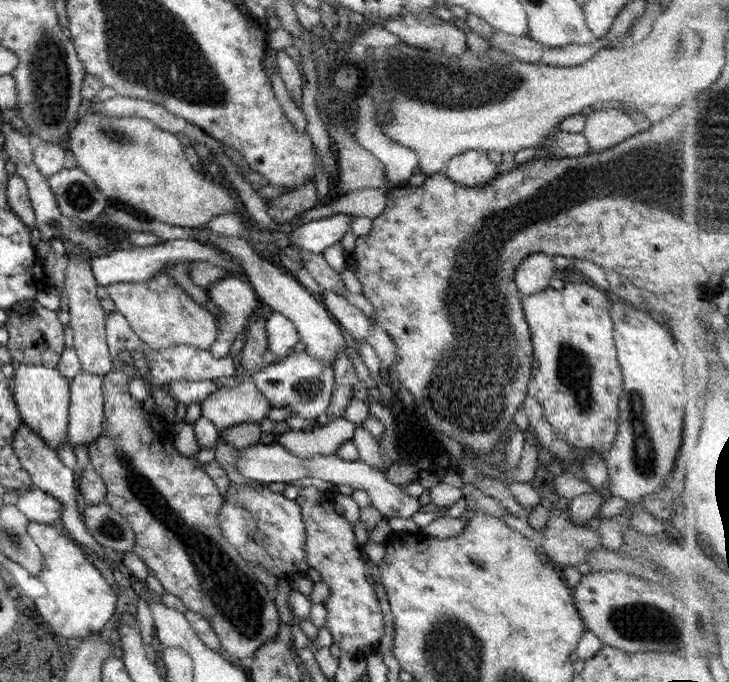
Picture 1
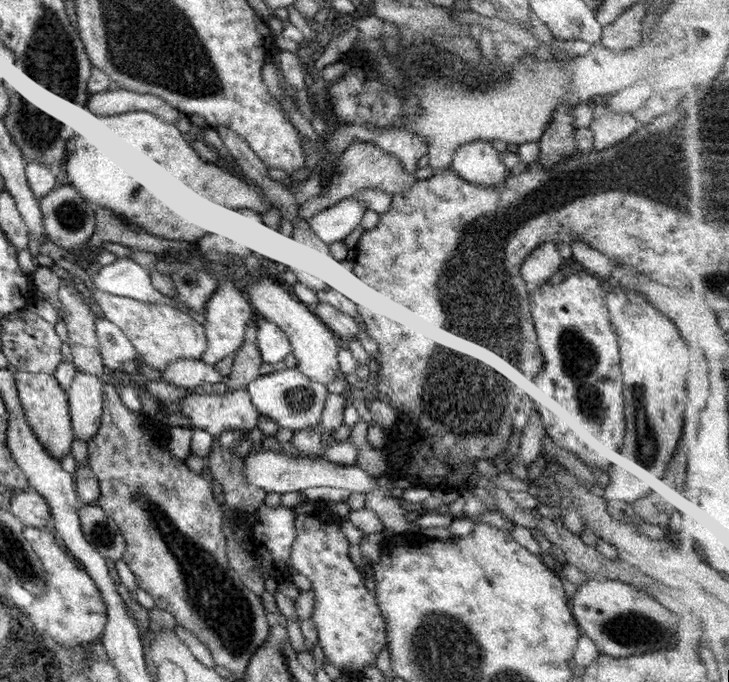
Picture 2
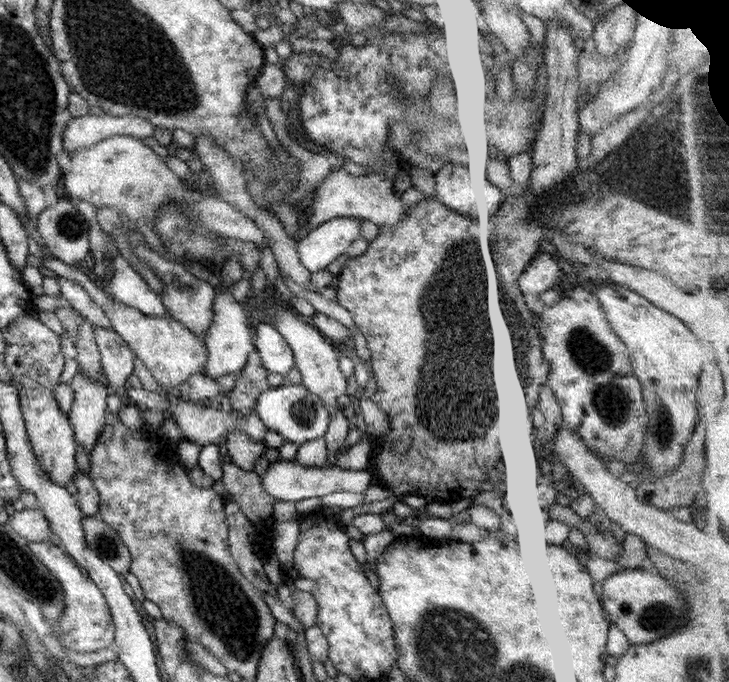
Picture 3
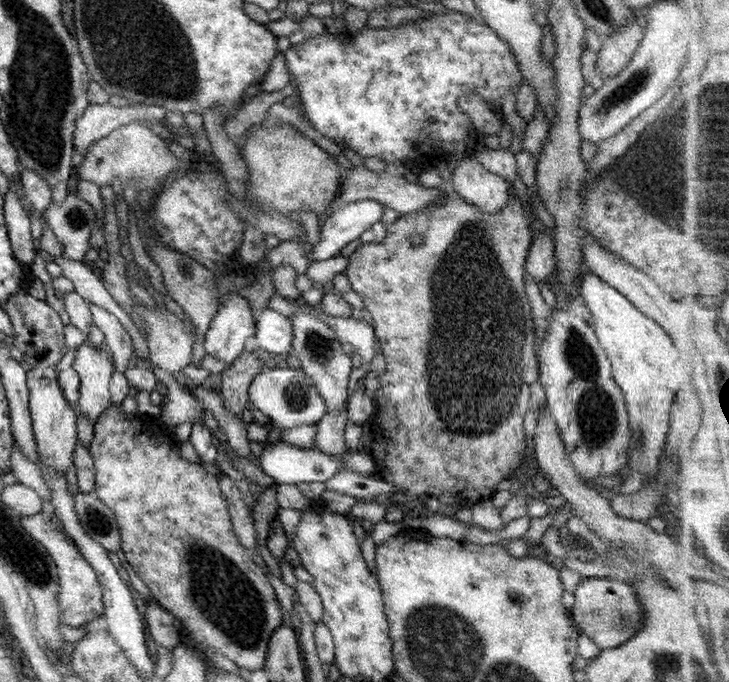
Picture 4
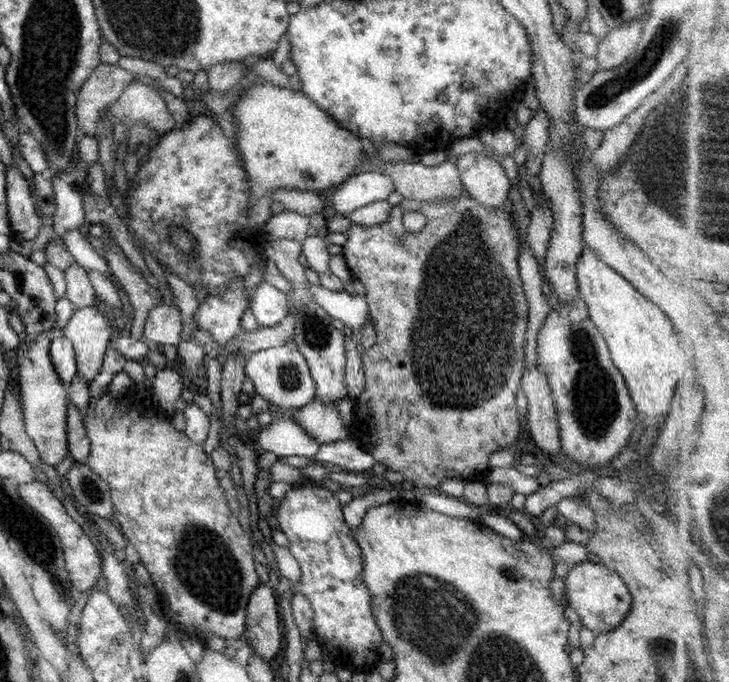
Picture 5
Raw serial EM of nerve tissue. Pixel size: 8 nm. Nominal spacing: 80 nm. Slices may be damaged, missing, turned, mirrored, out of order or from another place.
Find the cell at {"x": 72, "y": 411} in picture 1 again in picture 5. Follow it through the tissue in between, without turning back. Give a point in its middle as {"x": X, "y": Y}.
{"x": 89, "y": 329}

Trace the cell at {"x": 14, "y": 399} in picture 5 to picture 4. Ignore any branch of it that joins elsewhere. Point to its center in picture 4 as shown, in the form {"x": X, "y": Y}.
{"x": 23, "y": 470}

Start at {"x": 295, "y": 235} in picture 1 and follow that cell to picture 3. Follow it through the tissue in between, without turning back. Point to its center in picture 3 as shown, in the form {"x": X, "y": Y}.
{"x": 320, "y": 248}

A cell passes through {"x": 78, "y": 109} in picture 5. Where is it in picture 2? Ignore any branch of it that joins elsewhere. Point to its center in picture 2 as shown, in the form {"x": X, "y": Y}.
{"x": 109, "y": 103}

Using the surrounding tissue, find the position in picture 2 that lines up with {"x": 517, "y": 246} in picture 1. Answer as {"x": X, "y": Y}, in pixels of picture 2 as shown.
{"x": 522, "y": 238}

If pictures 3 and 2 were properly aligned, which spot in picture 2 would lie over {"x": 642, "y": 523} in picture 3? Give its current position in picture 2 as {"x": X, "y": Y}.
{"x": 617, "y": 538}

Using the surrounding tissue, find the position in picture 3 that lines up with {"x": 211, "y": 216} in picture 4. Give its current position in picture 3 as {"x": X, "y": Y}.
{"x": 199, "y": 227}

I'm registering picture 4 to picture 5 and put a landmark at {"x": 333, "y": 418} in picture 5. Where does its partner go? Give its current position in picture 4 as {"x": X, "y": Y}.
{"x": 341, "y": 442}

